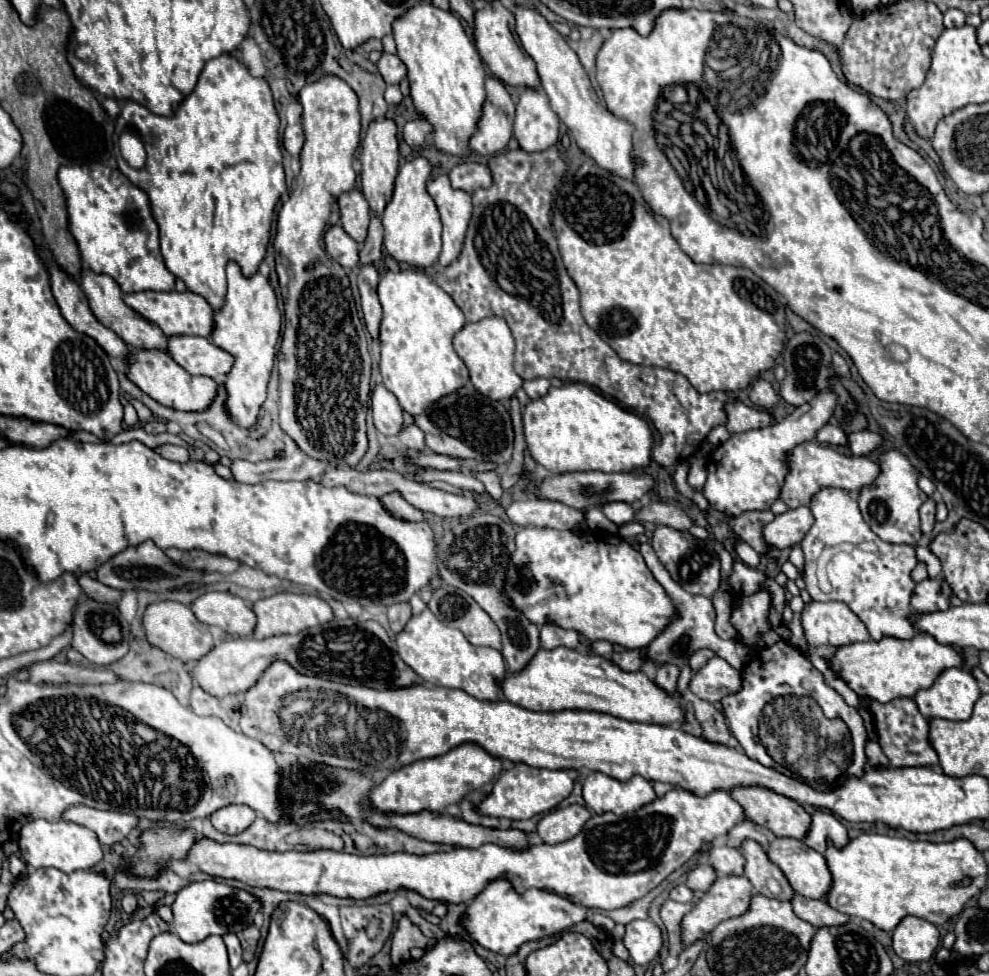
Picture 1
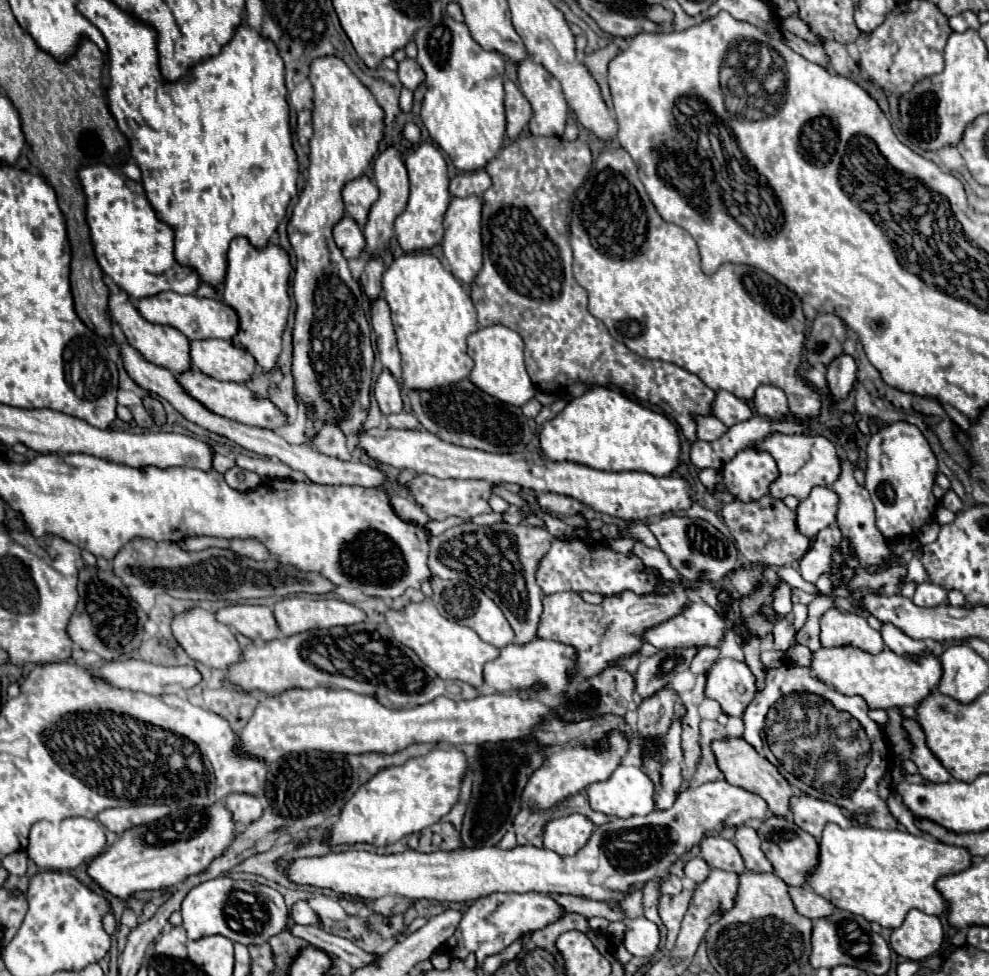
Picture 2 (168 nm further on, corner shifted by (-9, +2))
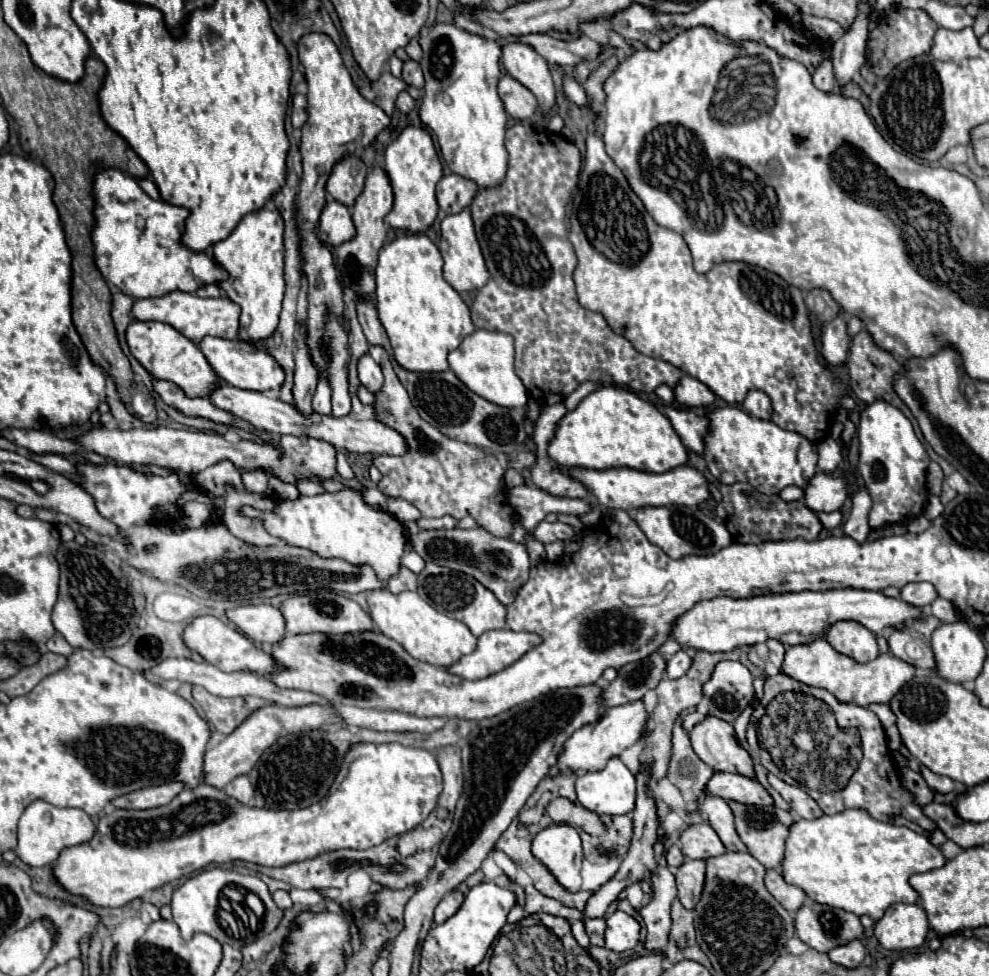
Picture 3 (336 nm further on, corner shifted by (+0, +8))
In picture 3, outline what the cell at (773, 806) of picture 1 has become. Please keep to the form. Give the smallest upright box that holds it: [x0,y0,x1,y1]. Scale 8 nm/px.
[689,714,755,778]

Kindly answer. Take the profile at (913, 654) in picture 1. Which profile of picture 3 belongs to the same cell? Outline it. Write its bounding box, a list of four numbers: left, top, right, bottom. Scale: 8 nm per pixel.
[781,638,915,708]

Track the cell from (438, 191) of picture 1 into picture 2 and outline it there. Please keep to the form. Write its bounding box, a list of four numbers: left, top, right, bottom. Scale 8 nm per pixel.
[444,196,482,284]

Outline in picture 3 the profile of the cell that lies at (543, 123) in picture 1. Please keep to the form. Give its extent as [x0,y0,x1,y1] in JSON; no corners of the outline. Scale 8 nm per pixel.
[501,42,555,112]

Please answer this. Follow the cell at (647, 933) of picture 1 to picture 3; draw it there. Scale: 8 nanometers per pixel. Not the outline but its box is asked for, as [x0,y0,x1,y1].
[605,910,641,952]

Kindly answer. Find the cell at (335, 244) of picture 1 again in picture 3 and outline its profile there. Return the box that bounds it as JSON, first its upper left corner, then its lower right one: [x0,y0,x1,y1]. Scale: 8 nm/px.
[317,200,355,246]

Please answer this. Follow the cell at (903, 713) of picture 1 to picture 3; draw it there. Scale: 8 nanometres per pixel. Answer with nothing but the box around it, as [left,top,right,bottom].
[921,768,955,794]

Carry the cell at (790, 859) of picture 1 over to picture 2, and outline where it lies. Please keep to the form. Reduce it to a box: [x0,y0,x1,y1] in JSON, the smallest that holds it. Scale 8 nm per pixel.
[758,816,818,886]

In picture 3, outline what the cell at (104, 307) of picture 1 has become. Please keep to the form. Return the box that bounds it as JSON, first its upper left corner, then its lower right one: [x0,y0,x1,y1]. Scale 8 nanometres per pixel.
[127,320,219,398]

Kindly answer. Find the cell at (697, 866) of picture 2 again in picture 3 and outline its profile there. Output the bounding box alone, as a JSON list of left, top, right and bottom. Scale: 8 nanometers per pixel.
[665,844,683,868]

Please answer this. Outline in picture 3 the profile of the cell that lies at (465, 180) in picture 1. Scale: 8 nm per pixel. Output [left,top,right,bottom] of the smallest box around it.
[437,174,477,214]

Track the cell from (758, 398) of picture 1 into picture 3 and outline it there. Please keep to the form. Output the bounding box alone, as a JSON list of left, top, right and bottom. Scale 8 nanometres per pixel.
[743,390,773,420]

